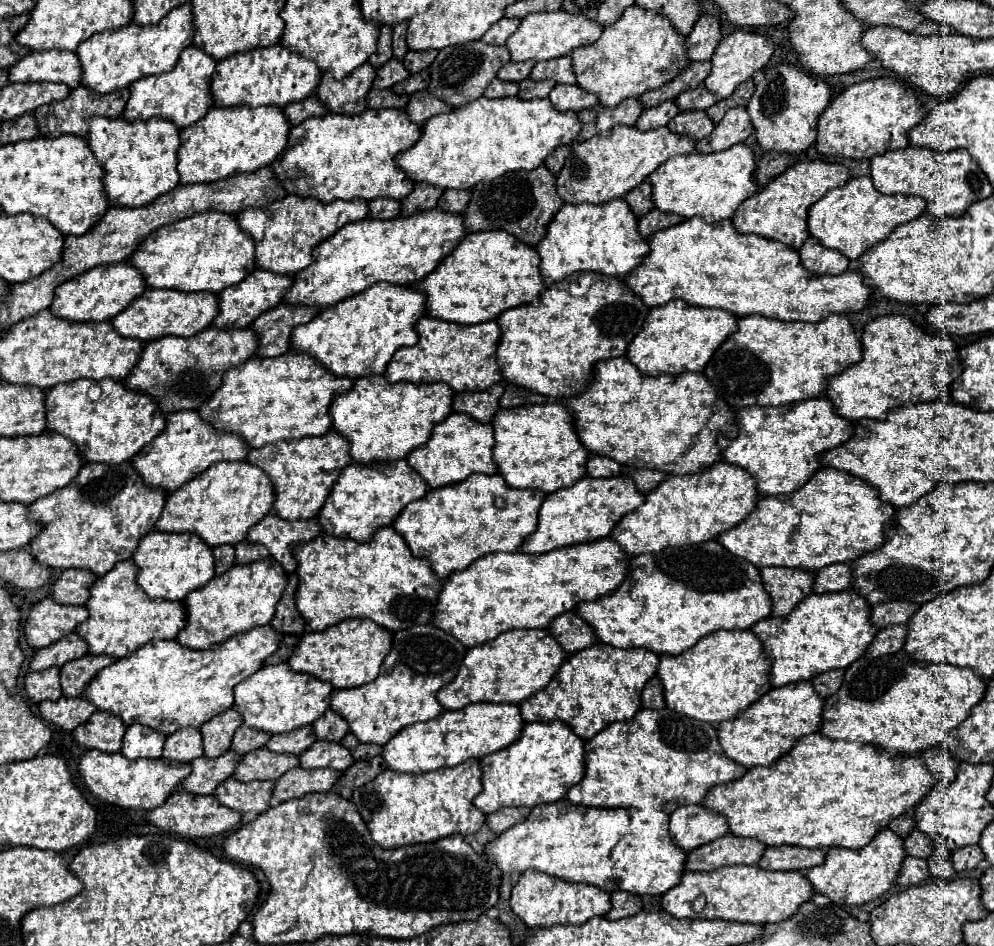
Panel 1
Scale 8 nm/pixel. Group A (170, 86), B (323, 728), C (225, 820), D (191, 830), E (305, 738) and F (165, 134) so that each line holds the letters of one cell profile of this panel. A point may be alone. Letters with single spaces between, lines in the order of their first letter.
A
B
C D
E
F

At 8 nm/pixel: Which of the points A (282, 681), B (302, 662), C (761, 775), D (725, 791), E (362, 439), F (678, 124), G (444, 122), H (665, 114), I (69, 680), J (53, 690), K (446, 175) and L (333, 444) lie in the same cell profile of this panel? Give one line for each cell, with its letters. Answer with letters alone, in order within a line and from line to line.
A
B
C D
E
F
G K
H
I
J
L

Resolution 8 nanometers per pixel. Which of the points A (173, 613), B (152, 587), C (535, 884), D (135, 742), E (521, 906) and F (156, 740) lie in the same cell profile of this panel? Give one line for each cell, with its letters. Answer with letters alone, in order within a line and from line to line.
A
B
C E
D F

